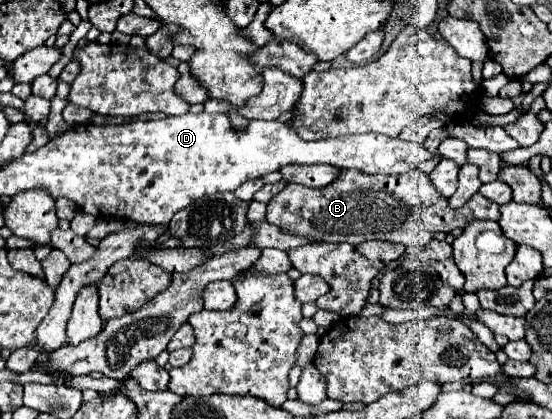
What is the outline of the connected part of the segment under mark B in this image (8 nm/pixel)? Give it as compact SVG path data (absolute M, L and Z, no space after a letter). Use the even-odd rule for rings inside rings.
M419 168L407 172L407 174L397 174L397 176L387 176L387 174L365 174L359 170L339 170L339 176L323 186L323 188L307 188L301 184L287 184L277 196L271 198L267 204L267 222L275 224L277 228L283 228L283 232L295 234L309 238L313 242L349 242L349 244L359 244L367 240L389 240L389 242L399 242L403 246L419 246L423 248L435 232L451 232L455 228L465 228L471 220L499 220L499 206L481 194L471 196L471 200L459 208L453 210L447 204L447 198L439 196L435 192L431 180L427 174L423 174Z

